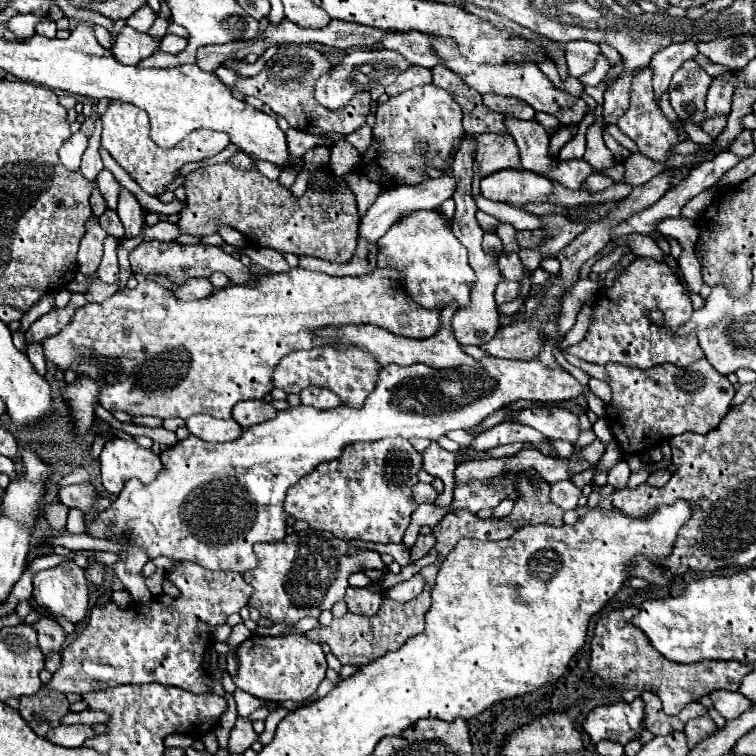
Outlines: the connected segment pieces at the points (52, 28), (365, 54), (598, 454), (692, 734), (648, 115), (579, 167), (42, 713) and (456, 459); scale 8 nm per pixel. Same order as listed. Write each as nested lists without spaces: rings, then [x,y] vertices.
[[[50,18],[40,20],[40,22],[38,22],[38,28],[34,28],[34,30],[36,30],[36,34],[40,34],[40,36],[54,38],[54,36],[56,36],[56,22],[52,22]]]
[[[356,50],[356,52],[350,52],[342,60],[342,64],[334,66],[330,72],[318,78],[316,88],[314,88],[314,98],[328,110],[340,110],[348,104],[348,100],[356,92],[362,92],[362,90],[370,92],[376,86],[390,86],[396,80],[396,76],[402,74],[410,66],[412,64],[394,50]]]
[[[594,440],[590,446],[586,446],[586,448],[580,448],[580,450],[576,450],[582,458],[586,458],[592,466],[596,466],[598,464],[598,460],[602,458],[602,454],[604,454],[604,444],[600,442],[600,440]]]
[[[700,716],[696,720],[690,720],[684,728],[684,734],[688,738],[688,748],[694,748],[698,742],[702,742],[704,738],[712,736],[716,732],[716,724],[712,722],[710,716]]]
[[[644,68],[632,82],[632,102],[630,102],[630,108],[628,112],[618,120],[618,126],[620,130],[630,136],[630,138],[636,143],[640,152],[652,160],[666,160],[668,158],[668,150],[672,146],[676,146],[683,141],[689,141],[689,135],[684,132],[676,133],[675,126],[668,121],[668,118],[662,114],[660,106],[656,104],[654,100],[654,92],[652,92],[652,70],[650,68]]]
[[[583,159],[564,160],[560,162],[556,168],[548,170],[543,175],[552,180],[558,180],[560,184],[564,184],[567,188],[578,190],[582,186],[582,182],[592,174],[594,170],[584,162]]]
[[[42,686],[34,696],[20,698],[18,712],[38,736],[46,736],[46,732],[56,728],[62,716],[70,712],[70,702],[62,692]]]
[[[432,442],[424,452],[424,470],[444,482],[444,492],[436,498],[434,506],[450,506],[452,502],[452,490],[454,490],[454,470],[462,462],[462,456],[466,456],[466,450],[448,452],[438,446],[438,442]]]

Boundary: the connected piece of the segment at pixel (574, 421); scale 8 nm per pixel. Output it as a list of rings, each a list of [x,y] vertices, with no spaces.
[[[532,406],[518,412],[510,412],[508,420],[536,428],[550,440],[566,440],[570,444],[576,444],[576,438],[580,434],[578,416],[562,408]]]

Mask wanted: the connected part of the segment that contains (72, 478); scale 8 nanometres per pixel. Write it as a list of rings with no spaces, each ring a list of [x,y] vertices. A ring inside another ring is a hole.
[[[81,466],[73,470],[69,475],[64,476],[60,481],[60,487],[64,487],[71,484],[80,484],[89,482],[89,473]]]

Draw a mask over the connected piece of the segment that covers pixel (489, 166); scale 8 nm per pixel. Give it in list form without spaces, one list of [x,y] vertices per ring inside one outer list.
[[[480,134],[476,136],[478,150],[476,160],[480,162],[482,176],[504,168],[520,168],[518,146],[510,134]]]

